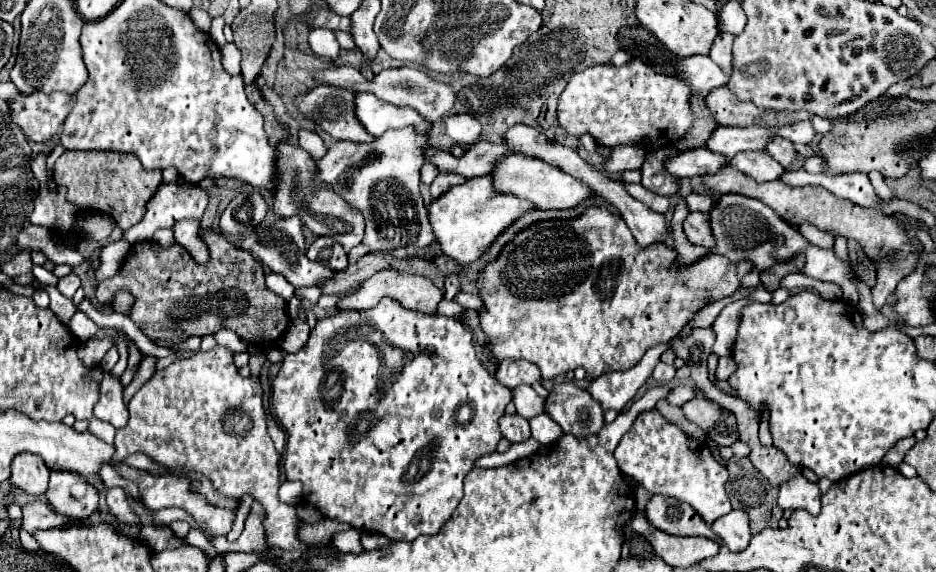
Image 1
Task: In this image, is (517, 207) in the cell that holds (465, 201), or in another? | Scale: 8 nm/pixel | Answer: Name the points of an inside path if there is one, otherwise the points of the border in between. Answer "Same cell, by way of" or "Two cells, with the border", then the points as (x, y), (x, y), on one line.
Same cell, by way of (491, 211)

